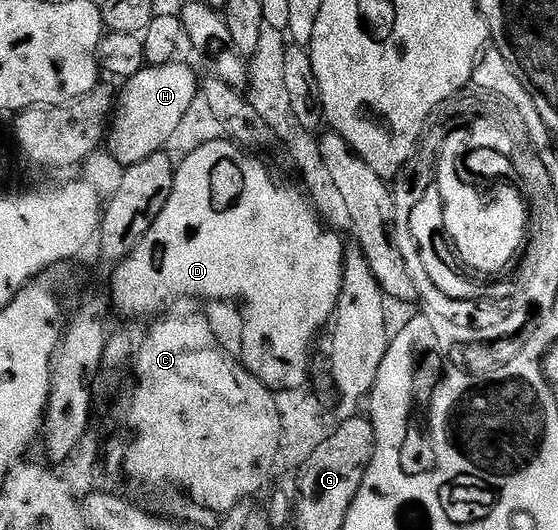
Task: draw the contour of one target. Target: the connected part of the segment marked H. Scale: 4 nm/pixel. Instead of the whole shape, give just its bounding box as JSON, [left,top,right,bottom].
[106,60,200,168]

